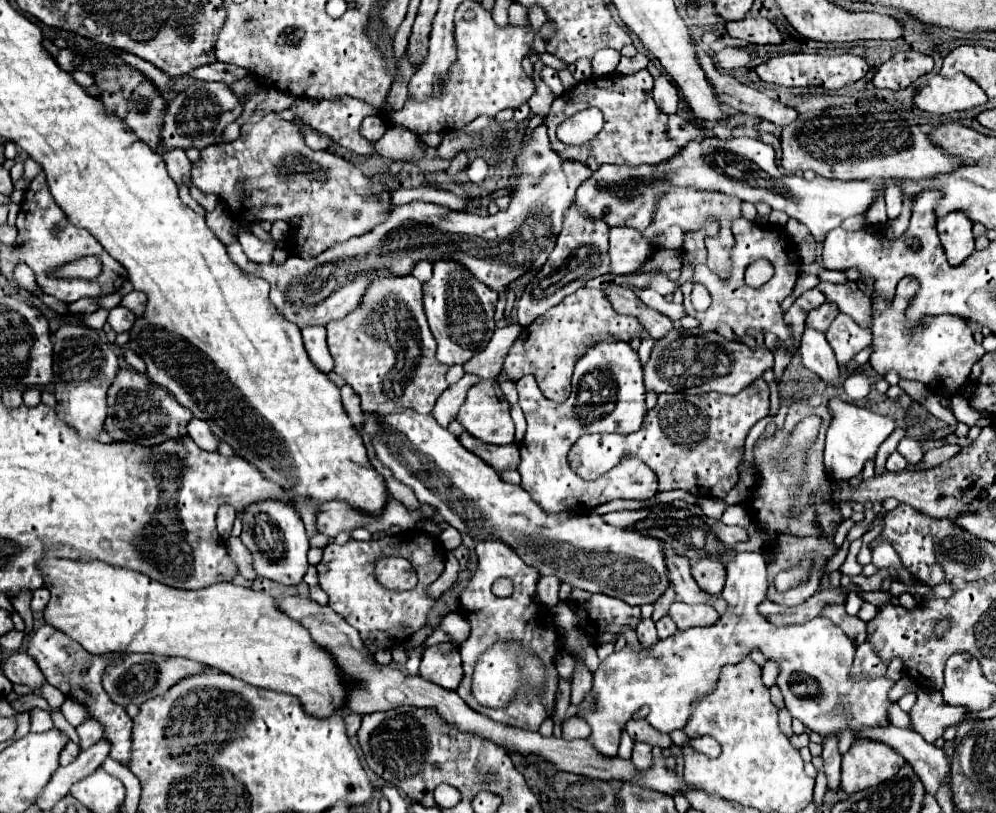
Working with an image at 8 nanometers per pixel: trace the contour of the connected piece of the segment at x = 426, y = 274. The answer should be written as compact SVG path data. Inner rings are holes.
M419 261L419 265L415 265L411 275L417 277L421 283L425 283L431 279L431 273L433 273L433 265L429 261Z

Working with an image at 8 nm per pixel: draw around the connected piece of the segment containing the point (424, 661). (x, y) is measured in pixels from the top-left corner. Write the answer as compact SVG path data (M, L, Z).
M441 643L437 647L425 649L423 657L421 657L419 675L439 687L455 691L463 677L461 657L459 657L459 651L455 649L455 645Z

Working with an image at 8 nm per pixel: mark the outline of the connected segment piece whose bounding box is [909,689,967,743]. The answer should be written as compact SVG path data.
M917 691L917 703L911 709L911 729L933 743L943 735L945 727L959 725L967 713L963 705L947 705L939 691Z

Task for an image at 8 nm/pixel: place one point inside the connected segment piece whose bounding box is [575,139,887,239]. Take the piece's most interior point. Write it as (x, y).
(619, 194)

